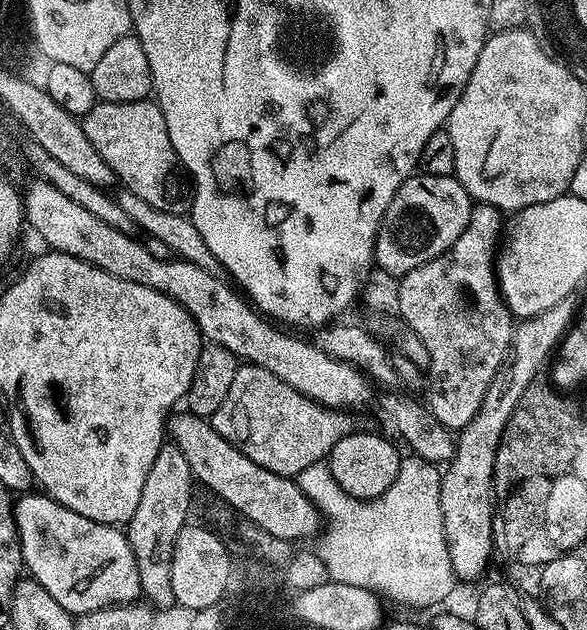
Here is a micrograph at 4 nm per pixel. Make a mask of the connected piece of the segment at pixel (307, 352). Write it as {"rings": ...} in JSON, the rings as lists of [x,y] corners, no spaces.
{"rings":[[[37,177],[34,180],[23,191],[24,222],[29,227],[33,226],[34,233],[46,243],[46,248],[87,261],[111,273],[111,277],[123,277],[123,281],[135,281],[135,285],[147,285],[147,289],[155,289],[171,297],[187,309],[201,331],[202,340],[223,345],[223,349],[231,352],[238,361],[275,373],[275,377],[287,381],[291,389],[299,389],[299,393],[314,399],[319,405],[346,413],[356,412],[356,407],[368,405],[373,391],[363,370],[329,356],[309,339],[276,335],[268,327],[270,324],[266,316],[254,310],[248,298],[234,290],[226,280],[211,277],[198,265],[180,257],[151,257],[140,238],[137,240],[133,235],[124,235],[119,229],[107,225],[107,221],[99,221],[99,217],[87,213],[83,205],[75,205],[75,201],[63,197],[59,189],[44,179]]]}

